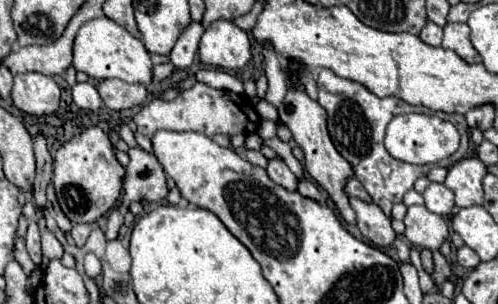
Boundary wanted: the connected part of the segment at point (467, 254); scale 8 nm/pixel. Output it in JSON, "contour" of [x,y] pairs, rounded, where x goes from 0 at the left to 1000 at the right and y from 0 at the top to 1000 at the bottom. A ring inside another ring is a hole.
{"contour":[[[930,809],[930,816],[918,822],[918,862],[922,862],[930,882],[954,882],[966,855],[962,855],[962,842],[958,842],[946,816]]]}

